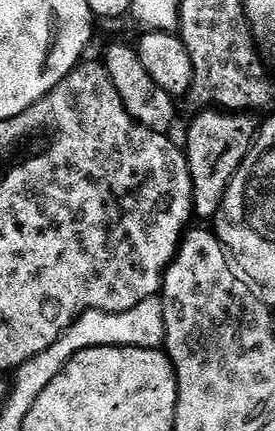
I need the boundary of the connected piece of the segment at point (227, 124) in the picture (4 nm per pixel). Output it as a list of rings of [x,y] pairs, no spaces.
[[[206,110],[193,119],[187,147],[189,173],[193,183],[193,210],[198,217],[212,221],[221,210],[221,203],[229,183],[233,181],[233,175],[251,150],[253,139],[257,137],[258,125],[253,124],[252,115],[220,110]]]

